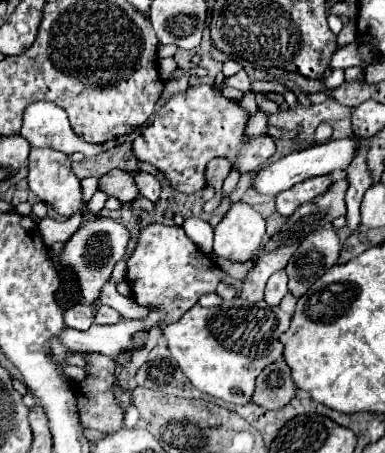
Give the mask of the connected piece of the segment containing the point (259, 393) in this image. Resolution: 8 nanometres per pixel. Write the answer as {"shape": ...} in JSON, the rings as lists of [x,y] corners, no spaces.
{"shape":[[[279,358],[257,376],[251,402],[265,410],[279,410],[291,402],[295,392],[297,388],[293,386],[289,366],[285,366],[285,360]]]}

